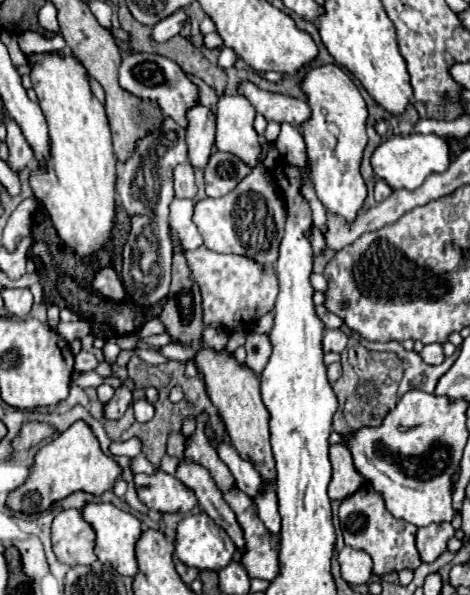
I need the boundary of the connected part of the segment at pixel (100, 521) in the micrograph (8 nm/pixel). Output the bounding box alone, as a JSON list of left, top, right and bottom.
[82,503,142,577]

